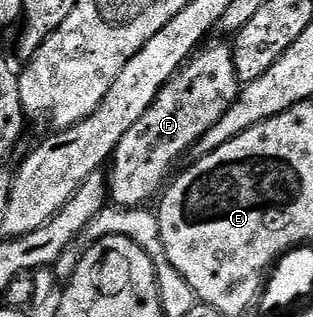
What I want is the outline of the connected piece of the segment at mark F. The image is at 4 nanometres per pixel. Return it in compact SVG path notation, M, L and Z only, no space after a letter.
M223 41L211 44L204 44L173 75L173 79L165 83L149 111L145 111L145 115L141 115L137 124L122 137L121 143L117 143L115 155L109 162L109 201L112 206L120 205L115 207L123 211L138 209L146 206L150 197L158 198L172 176L171 168L190 154L201 135L205 135L205 131L209 131L209 127L213 127L237 99L241 82L235 66L234 48Z

